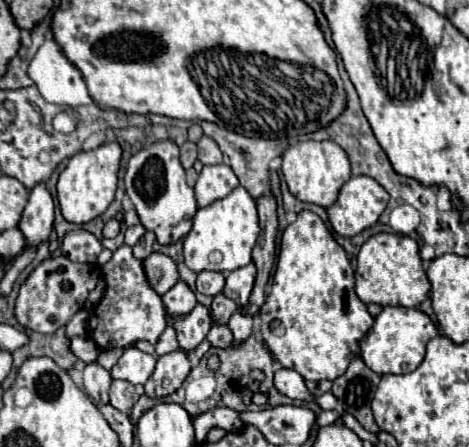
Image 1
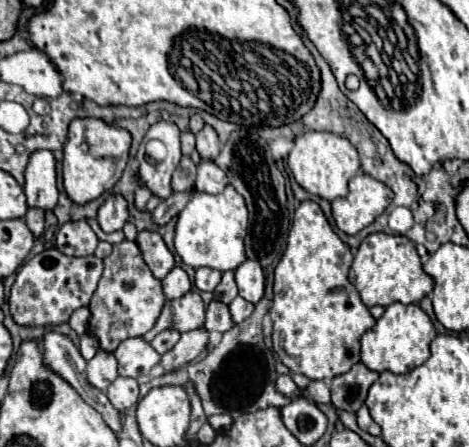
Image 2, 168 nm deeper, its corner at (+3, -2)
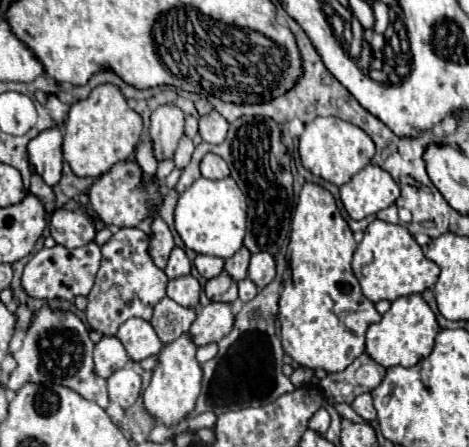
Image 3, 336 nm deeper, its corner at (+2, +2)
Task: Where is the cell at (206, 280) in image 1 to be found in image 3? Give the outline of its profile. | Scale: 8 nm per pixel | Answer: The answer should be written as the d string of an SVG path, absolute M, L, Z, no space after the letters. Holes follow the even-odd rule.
M198 255L196 261L194 261L198 273L204 277L204 279L214 279L222 273L222 267L224 267L224 261L220 257L208 257L208 255Z

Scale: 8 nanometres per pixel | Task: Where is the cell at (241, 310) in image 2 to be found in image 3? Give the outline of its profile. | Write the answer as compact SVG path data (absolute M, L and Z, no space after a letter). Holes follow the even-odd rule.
M244 279L244 281L238 283L238 295L240 295L240 301L242 301L242 303L252 301L252 299L256 297L256 293L258 293L258 289L252 285L252 281Z

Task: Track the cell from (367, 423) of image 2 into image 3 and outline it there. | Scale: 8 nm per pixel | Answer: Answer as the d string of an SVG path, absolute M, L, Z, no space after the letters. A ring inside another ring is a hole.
M364 393L364 395L356 397L354 403L352 403L352 409L354 409L362 419L366 419L366 421L374 421L374 419L376 419L376 409L374 409L374 405L372 405L370 393Z

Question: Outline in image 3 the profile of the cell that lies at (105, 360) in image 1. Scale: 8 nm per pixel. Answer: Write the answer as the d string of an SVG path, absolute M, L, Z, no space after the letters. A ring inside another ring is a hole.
M192 275L178 277L176 281L168 281L168 297L186 309L196 309L200 303L200 283Z

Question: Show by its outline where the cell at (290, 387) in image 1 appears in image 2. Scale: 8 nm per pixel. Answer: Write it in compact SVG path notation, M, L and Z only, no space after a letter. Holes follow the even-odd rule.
M279 375L277 377L277 391L283 393L283 395L295 395L295 393L299 393L299 389L293 383L291 375Z

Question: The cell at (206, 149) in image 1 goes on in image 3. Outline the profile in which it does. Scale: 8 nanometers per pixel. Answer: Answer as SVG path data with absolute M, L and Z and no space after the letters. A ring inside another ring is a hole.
M210 111L208 115L200 117L200 135L206 143L222 143L224 137L226 137L226 131L228 131L228 121L216 113L216 111Z

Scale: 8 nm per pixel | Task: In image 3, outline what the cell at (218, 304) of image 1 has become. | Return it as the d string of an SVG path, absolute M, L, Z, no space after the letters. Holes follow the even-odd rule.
M242 247L234 257L224 261L224 269L234 281L242 281L248 271L248 261L250 261L250 253L248 253L248 249Z

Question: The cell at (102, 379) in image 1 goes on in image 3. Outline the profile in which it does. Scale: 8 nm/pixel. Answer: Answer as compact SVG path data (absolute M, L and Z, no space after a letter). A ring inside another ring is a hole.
M102 337L94 349L94 371L108 379L114 371L128 365L128 355L116 337Z

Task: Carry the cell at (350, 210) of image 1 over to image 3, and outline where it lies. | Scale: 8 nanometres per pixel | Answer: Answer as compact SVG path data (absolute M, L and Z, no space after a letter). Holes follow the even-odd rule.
M372 163L340 187L340 199L344 203L344 209L354 221L360 221L394 205L398 197L400 187L390 177L390 173Z

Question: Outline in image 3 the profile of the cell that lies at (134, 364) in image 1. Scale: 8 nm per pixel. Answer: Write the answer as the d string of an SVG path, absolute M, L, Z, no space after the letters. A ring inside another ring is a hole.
M128 319L116 333L116 337L122 341L128 357L134 363L140 363L142 359L150 355L158 355L162 349L162 341L158 339L152 325L144 319Z

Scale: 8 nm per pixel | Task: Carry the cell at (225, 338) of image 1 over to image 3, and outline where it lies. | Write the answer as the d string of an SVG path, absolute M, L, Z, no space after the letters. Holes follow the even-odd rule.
M220 273L220 277L214 277L206 283L204 293L210 301L216 303L234 303L238 299L236 281L232 281L226 273Z

